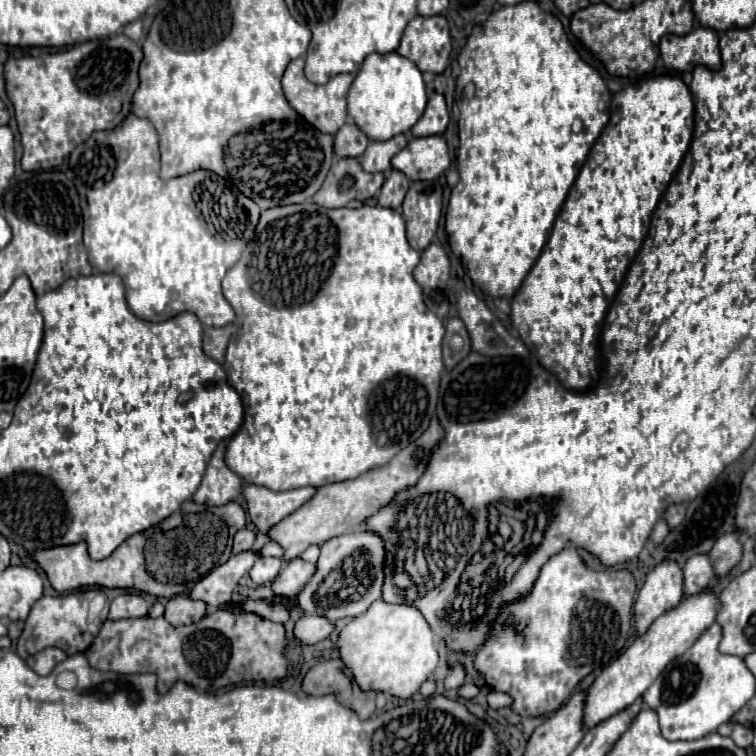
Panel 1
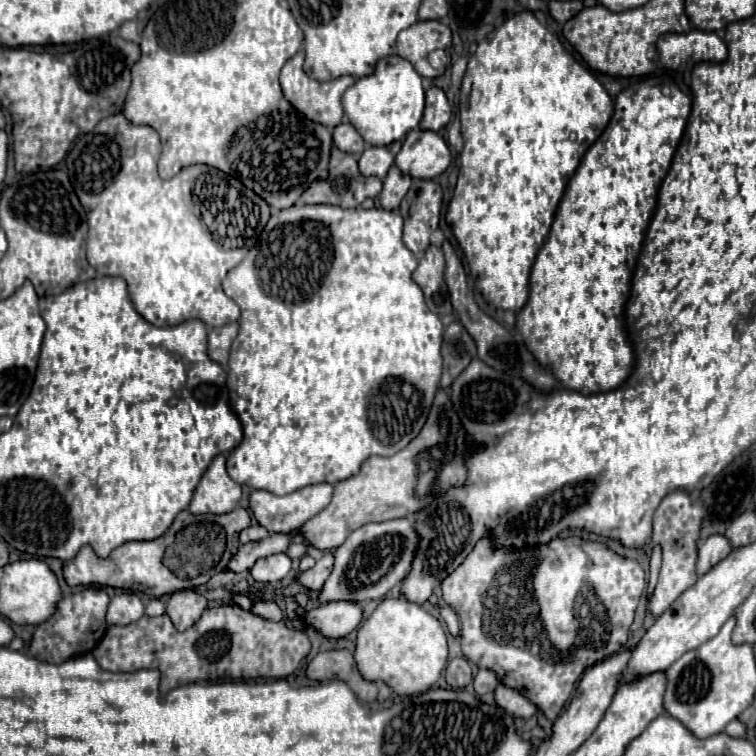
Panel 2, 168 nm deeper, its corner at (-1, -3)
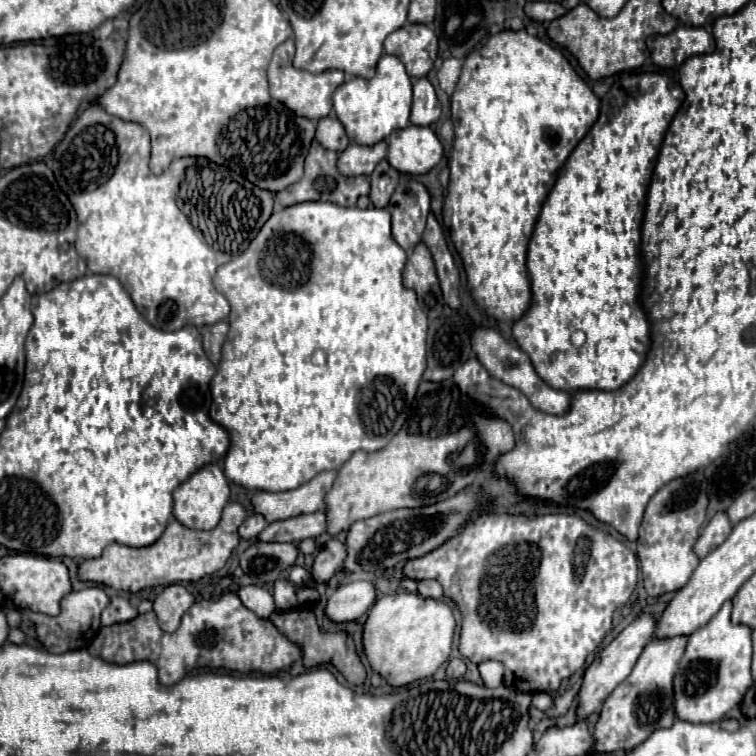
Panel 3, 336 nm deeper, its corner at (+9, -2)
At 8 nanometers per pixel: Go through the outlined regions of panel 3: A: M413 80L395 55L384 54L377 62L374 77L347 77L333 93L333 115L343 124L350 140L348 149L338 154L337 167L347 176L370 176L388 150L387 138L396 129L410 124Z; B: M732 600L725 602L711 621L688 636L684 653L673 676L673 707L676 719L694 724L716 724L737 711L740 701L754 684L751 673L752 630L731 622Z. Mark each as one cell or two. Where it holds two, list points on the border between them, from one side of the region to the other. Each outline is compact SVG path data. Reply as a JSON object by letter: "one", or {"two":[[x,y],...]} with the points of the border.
{"A":{"two":[[386,140],[380,140],[370,145],[359,144],[354,141],[350,142]]},"B":"one"}

